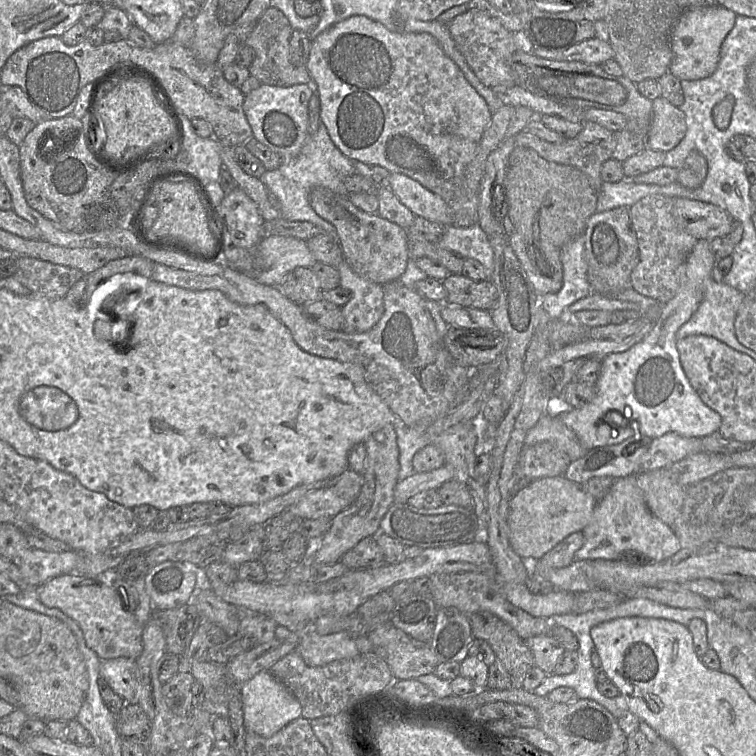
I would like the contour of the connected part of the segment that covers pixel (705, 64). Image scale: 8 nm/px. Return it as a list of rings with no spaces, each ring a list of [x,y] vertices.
[[[718,4],[687,10],[678,20],[672,36],[672,61],[669,73],[682,80],[699,80],[714,73],[721,45],[735,25],[736,13]]]

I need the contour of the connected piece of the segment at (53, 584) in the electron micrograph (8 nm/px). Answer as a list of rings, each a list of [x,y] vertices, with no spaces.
[[[77,574],[56,576],[36,590],[39,600],[47,607],[57,608],[74,619],[81,627],[87,645],[101,660],[128,657],[137,659],[142,653],[144,627],[134,613],[126,610],[109,576],[86,577]]]

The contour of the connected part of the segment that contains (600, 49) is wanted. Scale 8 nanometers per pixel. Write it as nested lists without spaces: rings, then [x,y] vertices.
[[[593,37],[571,46],[563,52],[550,52],[550,59],[557,61],[579,61],[586,64],[600,65],[614,58],[614,51],[609,42]]]

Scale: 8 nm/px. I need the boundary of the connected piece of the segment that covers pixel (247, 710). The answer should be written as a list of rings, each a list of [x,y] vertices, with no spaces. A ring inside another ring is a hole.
[[[263,670],[243,683],[241,697],[247,732],[253,732],[265,738],[273,736],[290,722],[302,717],[302,707],[297,698],[269,670]]]

